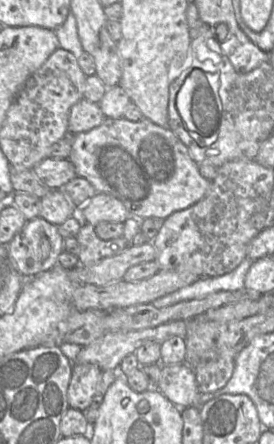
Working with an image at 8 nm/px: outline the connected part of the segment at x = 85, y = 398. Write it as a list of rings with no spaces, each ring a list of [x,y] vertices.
[[[73,364],[67,391],[69,406],[85,410],[92,402],[103,370],[94,364]]]

